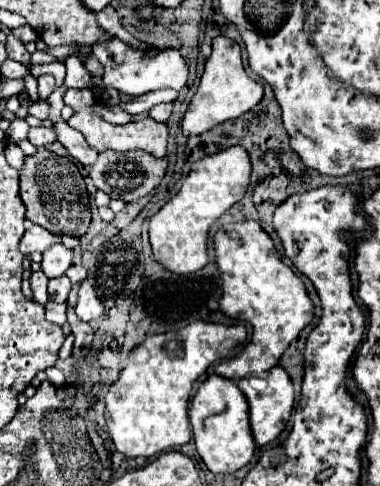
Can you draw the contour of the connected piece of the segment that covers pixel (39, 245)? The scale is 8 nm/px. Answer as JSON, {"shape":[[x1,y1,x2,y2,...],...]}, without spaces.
{"shape":[[30,226,20,240,20,252,26,256,32,252,44,252,46,248,50,248,56,242,60,242,60,238,56,234,42,230,42,226]]}

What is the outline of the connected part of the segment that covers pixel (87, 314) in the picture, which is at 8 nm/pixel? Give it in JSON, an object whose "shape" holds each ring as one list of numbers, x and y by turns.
{"shape":[[82,282,78,288,78,304,76,304,76,314,80,320,90,322,102,314,102,304,90,286,90,282]]}

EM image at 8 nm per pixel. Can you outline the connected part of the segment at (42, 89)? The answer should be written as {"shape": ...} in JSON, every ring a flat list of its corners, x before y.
{"shape":[[40,76,38,78,38,94,42,100,46,100,54,92,54,76]]}

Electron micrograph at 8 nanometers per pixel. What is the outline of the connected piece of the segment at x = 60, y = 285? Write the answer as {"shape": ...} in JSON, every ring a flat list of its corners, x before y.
{"shape":[[58,276,58,278,50,280,50,284,48,284,48,298,52,302,66,302,68,292,70,292,70,280,66,276]]}

